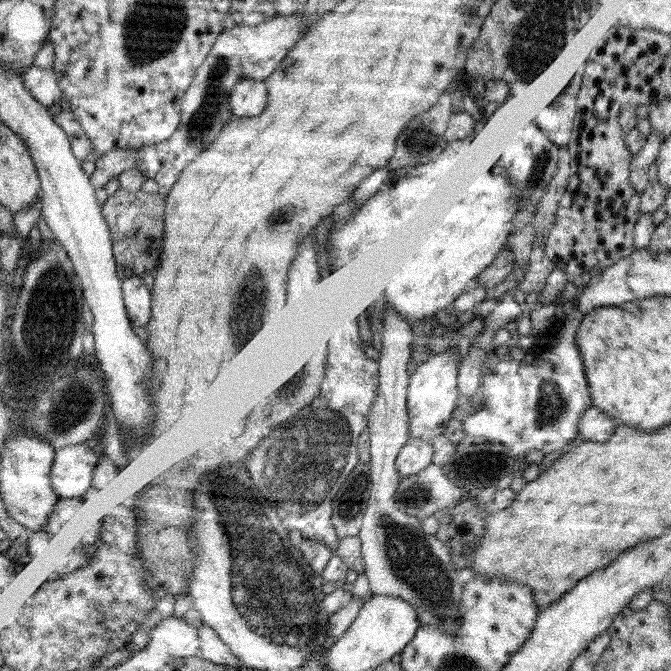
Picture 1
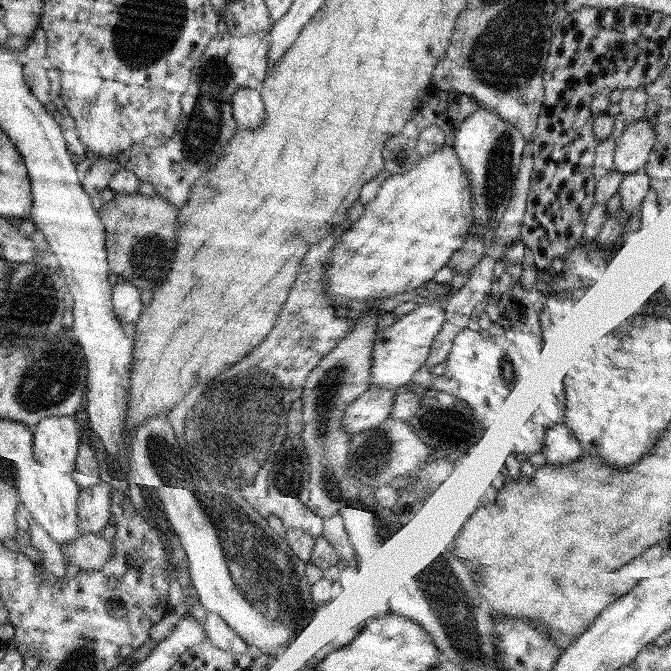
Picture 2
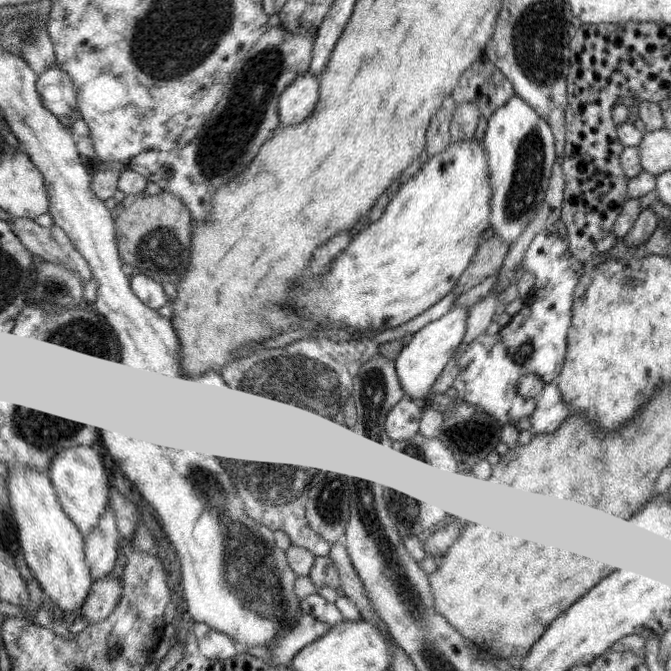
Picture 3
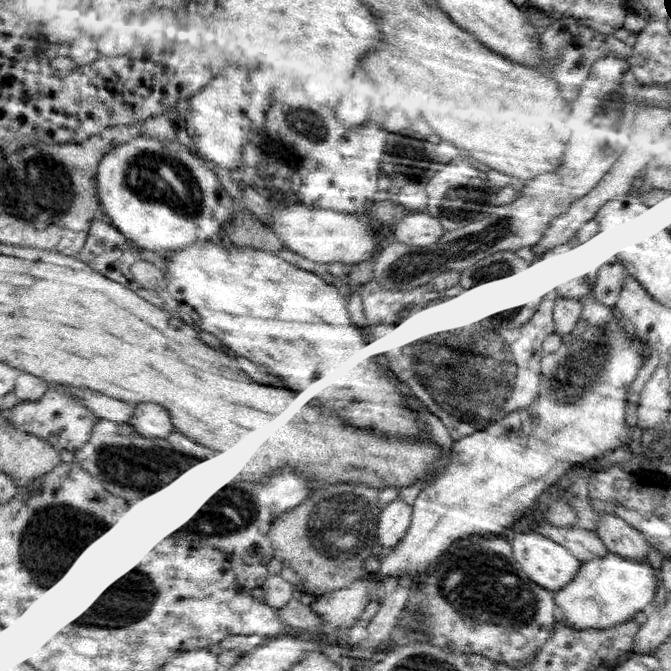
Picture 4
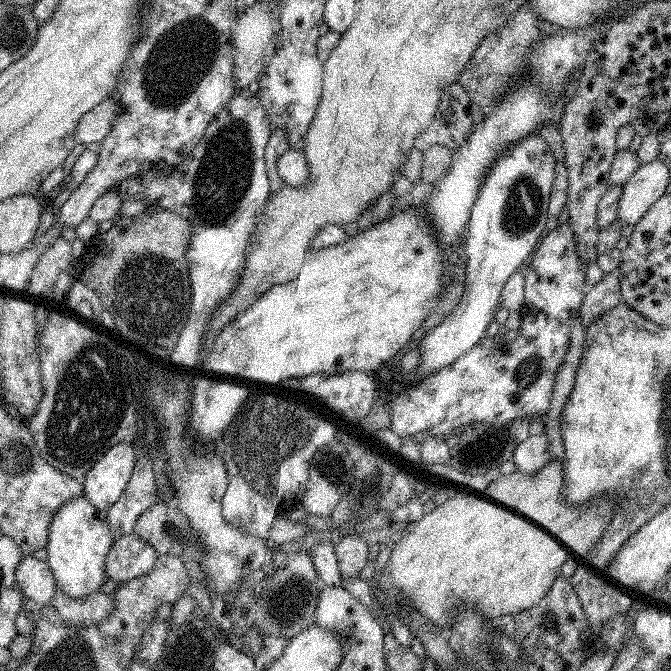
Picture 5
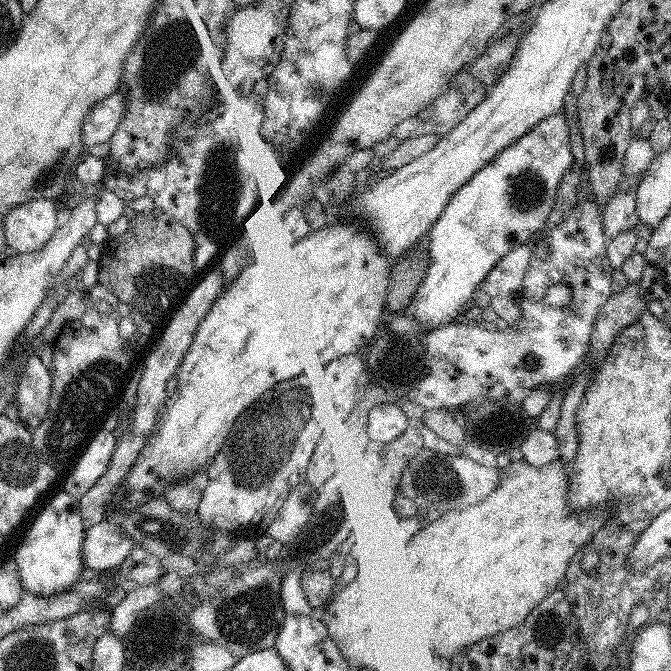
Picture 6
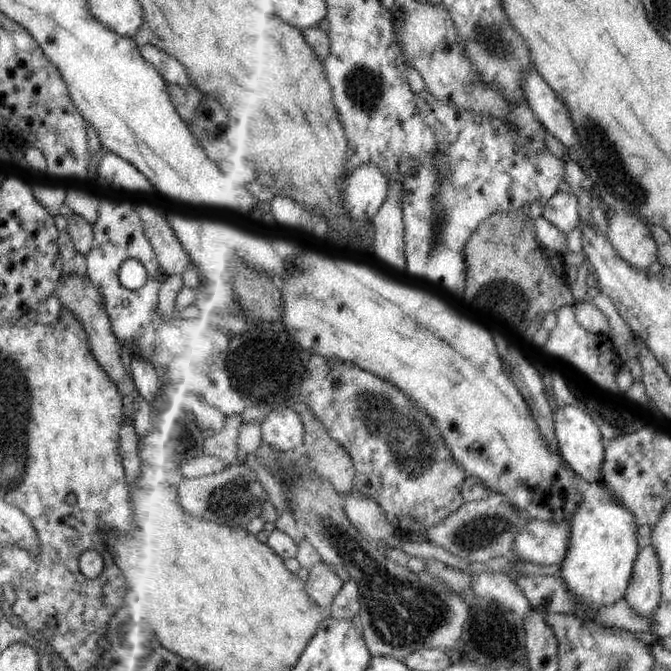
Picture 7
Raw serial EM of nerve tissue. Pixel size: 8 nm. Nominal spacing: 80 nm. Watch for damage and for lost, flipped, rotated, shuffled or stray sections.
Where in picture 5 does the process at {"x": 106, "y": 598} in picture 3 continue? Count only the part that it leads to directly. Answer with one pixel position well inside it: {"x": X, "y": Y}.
{"x": 131, "y": 556}

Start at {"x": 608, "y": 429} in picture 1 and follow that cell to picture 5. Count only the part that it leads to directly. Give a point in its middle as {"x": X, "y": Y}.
{"x": 531, "y": 455}

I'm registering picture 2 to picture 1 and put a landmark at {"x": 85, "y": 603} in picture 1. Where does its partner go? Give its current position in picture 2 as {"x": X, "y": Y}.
{"x": 107, "y": 604}

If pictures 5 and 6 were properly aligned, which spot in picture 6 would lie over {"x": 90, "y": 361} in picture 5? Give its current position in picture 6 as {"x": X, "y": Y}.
{"x": 97, "y": 379}

